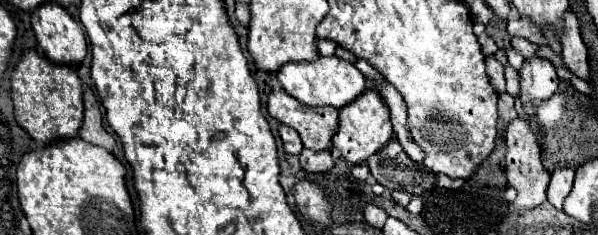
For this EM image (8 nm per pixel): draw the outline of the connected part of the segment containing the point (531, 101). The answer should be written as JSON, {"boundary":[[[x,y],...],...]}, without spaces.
{"boundary":[[[526,59],[520,69],[520,99],[524,105],[524,111],[528,115],[534,115],[538,105],[542,105],[544,99],[552,97],[552,93],[558,91],[560,79],[556,75],[556,69],[546,59]]]}

